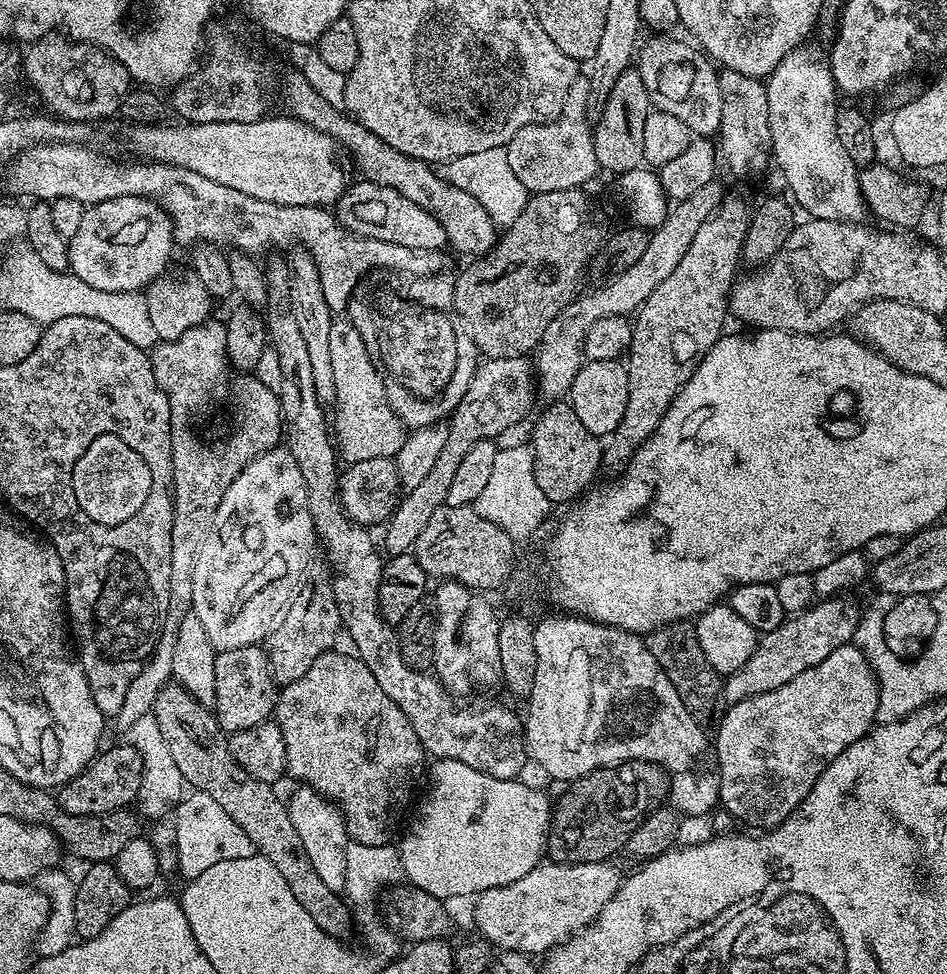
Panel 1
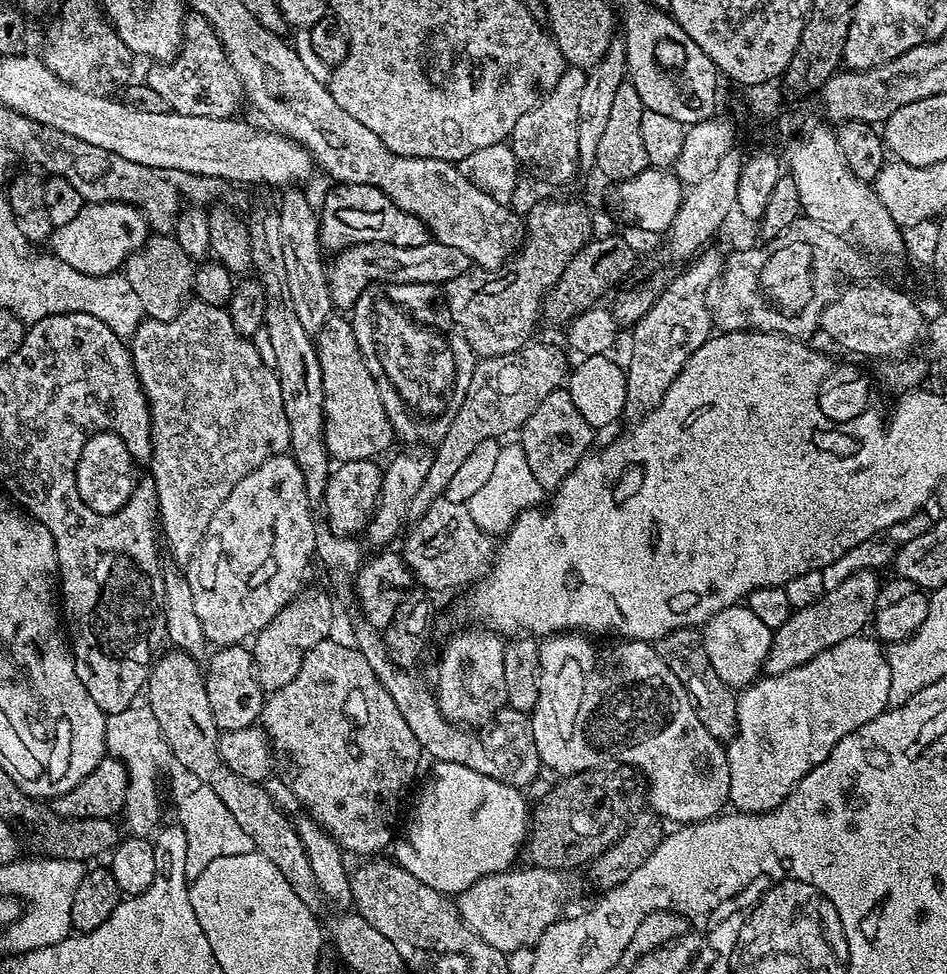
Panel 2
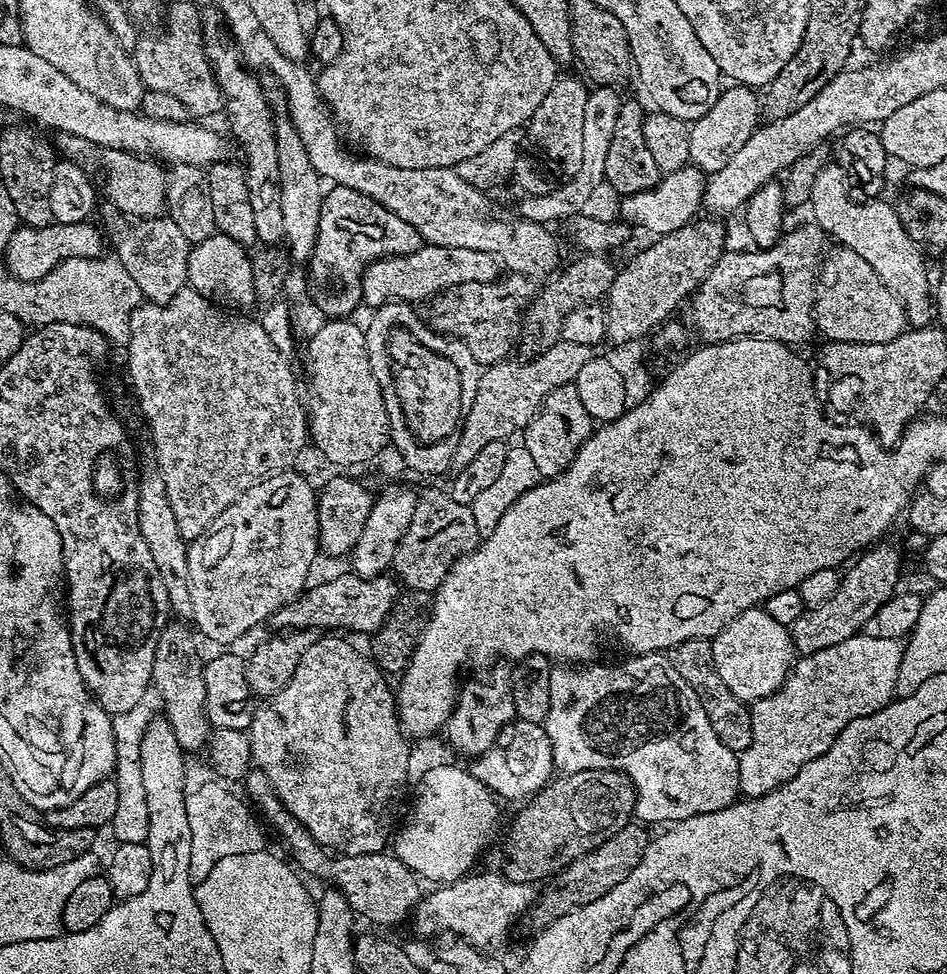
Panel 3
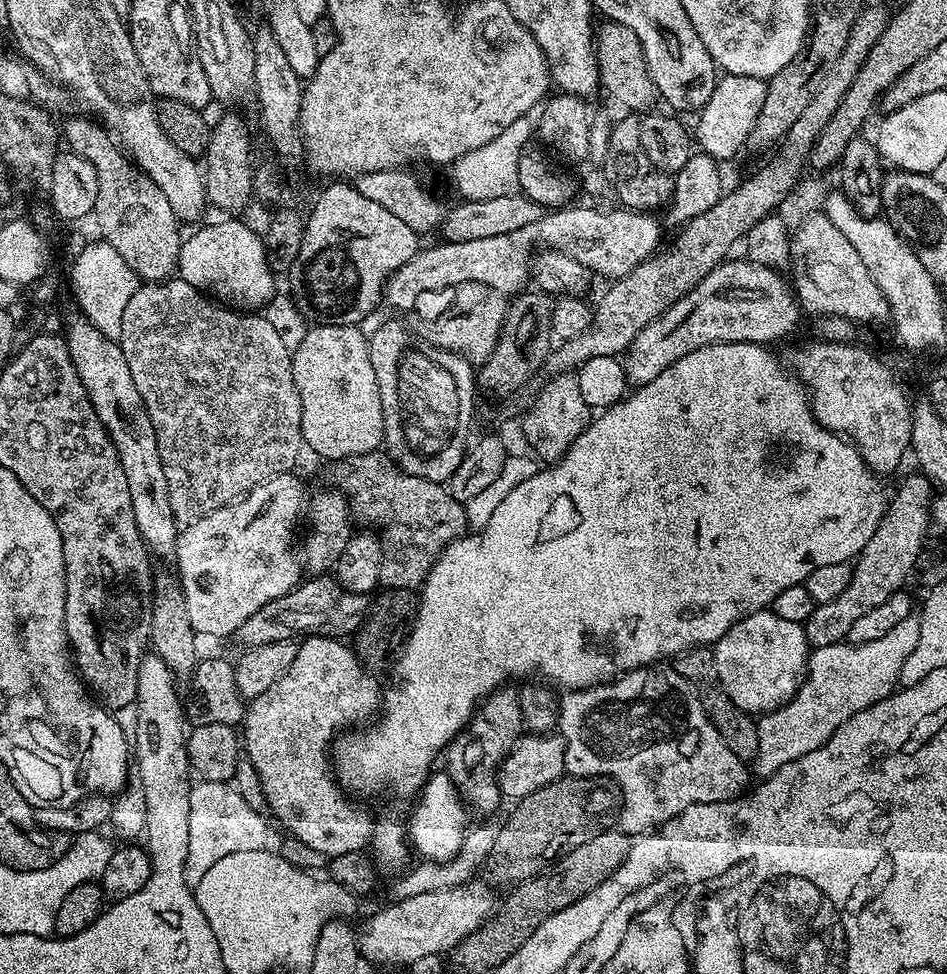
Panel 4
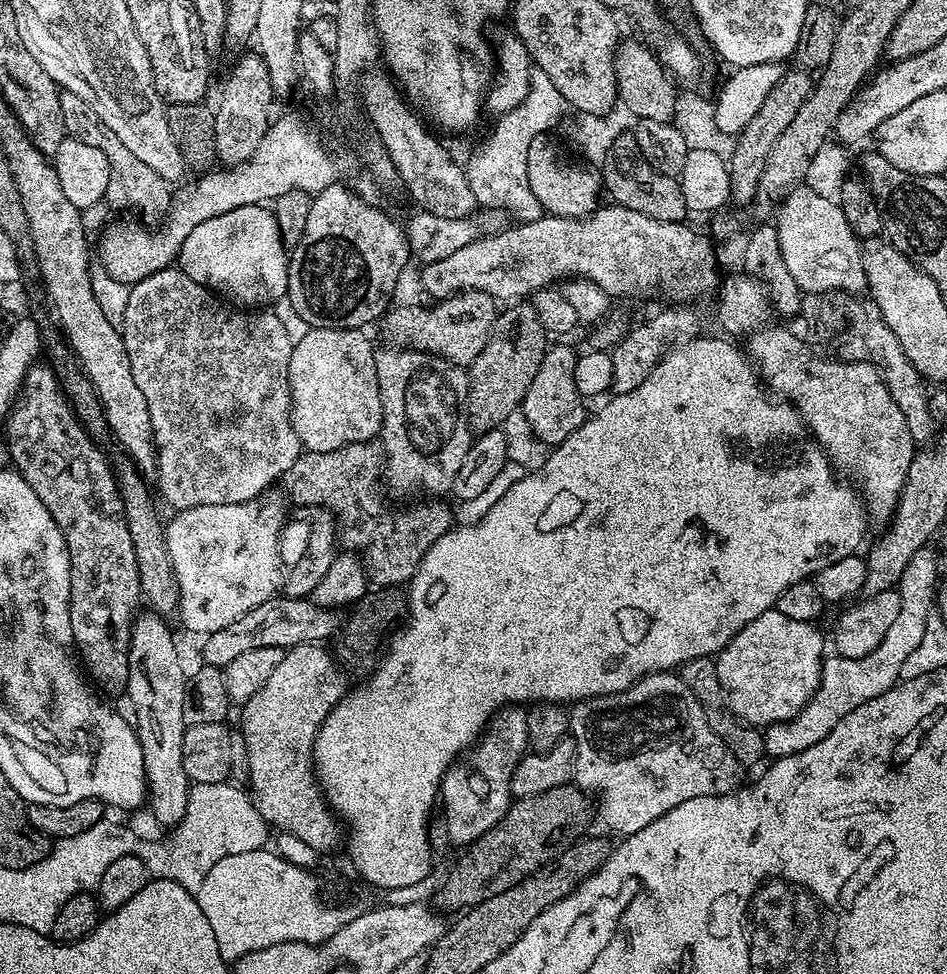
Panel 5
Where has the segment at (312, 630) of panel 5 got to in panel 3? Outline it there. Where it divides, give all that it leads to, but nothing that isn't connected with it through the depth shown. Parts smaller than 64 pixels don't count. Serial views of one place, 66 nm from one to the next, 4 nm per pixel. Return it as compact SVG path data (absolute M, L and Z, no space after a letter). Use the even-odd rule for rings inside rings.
M355 574L336 576L333 580L313 583L295 600L279 608L270 618L276 630L343 630L375 634L384 627L392 607L400 596L402 588L395 575L385 574L374 578L362 578ZM316 584L316 585L315 585ZM340 628L345 628L340 629ZM348 631L348 632L347 632Z

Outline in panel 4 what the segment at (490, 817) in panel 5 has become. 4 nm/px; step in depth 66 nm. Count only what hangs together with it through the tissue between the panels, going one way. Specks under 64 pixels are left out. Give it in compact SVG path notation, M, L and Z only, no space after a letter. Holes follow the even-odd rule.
M512 686L491 692L476 705L476 713L470 717L468 725L451 740L446 749L448 777L455 780L461 797L467 801L473 813L492 812L502 803L496 773L499 772L500 763L504 761L506 754L525 731L516 694L517 689Z

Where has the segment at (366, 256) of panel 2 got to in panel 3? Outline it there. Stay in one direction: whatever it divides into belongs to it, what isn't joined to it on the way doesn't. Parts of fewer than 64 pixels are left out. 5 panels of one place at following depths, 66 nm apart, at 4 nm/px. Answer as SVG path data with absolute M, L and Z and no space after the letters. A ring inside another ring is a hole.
M425 243L418 250L401 256L385 256L382 260L374 260L368 265L362 276L362 296L365 301L376 300L380 304L405 302L404 300L428 300L431 296L454 290L462 282L490 282L497 279L498 261L482 250L458 249L455 246L436 246Z

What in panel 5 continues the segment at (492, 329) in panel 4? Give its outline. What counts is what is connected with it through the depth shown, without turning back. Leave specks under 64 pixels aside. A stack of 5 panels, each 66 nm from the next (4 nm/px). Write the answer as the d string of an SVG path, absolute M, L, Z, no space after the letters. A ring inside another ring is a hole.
M469 290L437 299L433 304L436 304L433 308L419 308L416 304L393 307L382 320L385 334L392 339L389 341L417 352L429 352L450 364L472 364L482 354L482 346L486 346L492 333L498 315L497 301L485 292Z

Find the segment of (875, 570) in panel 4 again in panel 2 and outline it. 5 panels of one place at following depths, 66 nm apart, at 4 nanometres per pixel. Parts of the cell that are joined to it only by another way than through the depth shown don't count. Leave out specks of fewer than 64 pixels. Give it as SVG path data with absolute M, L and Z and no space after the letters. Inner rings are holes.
M872 570L858 572L841 585L827 589L810 606L795 609L786 626L775 629L772 650L765 664L767 675L781 676L784 672L810 662L810 658L822 654L822 650L830 650L830 646L838 646L838 642L846 642L861 635L865 631L864 627L873 623L880 604L878 594L882 580L875 574Z

